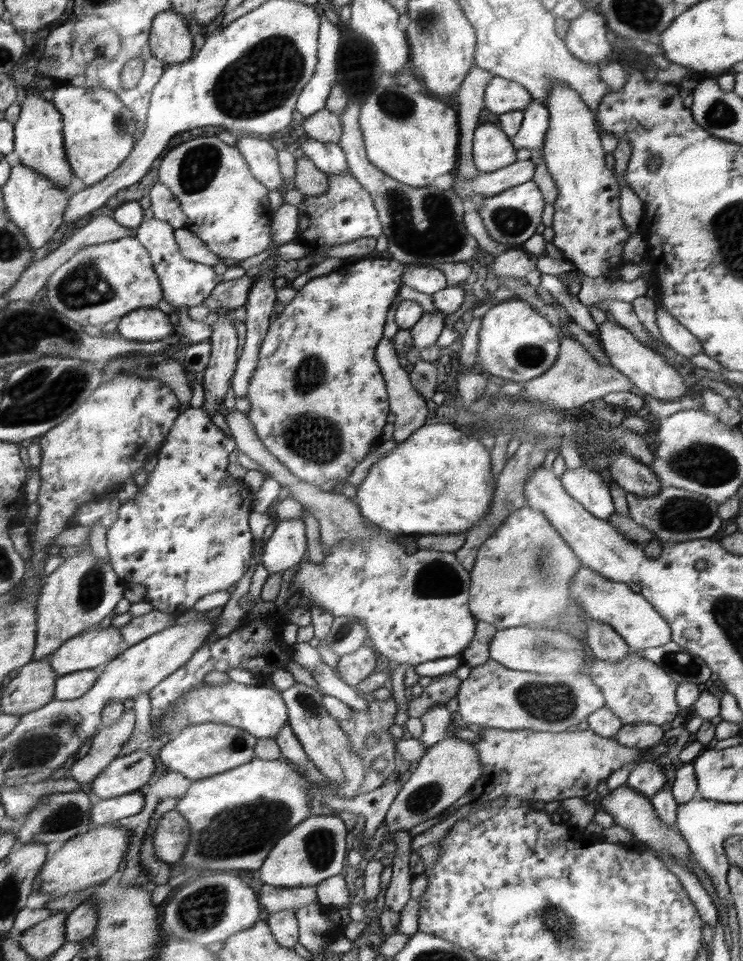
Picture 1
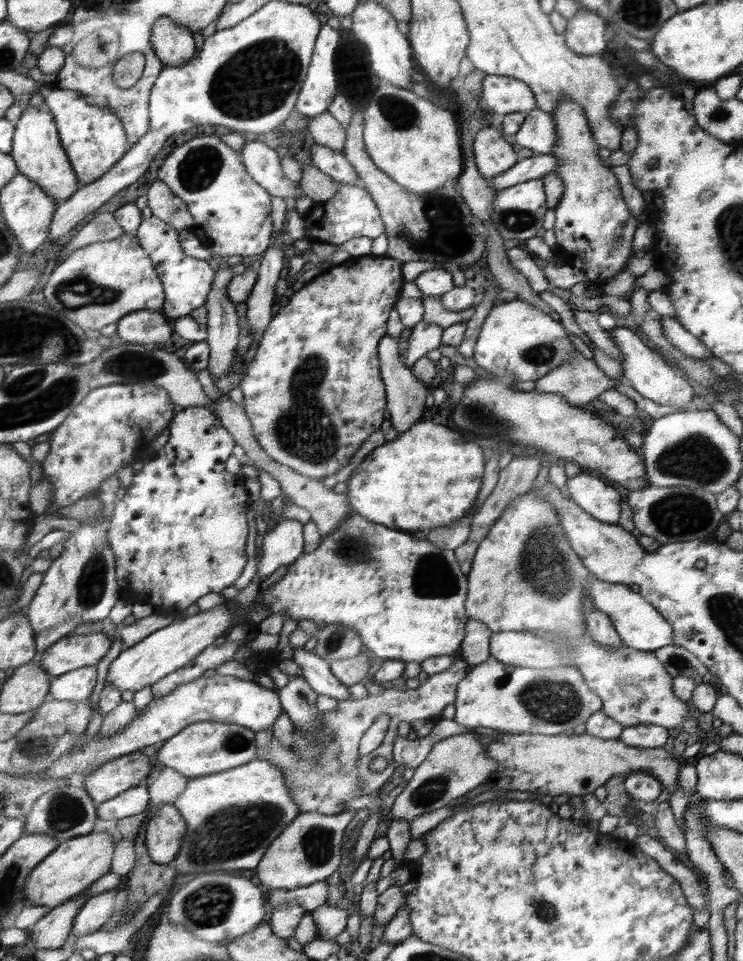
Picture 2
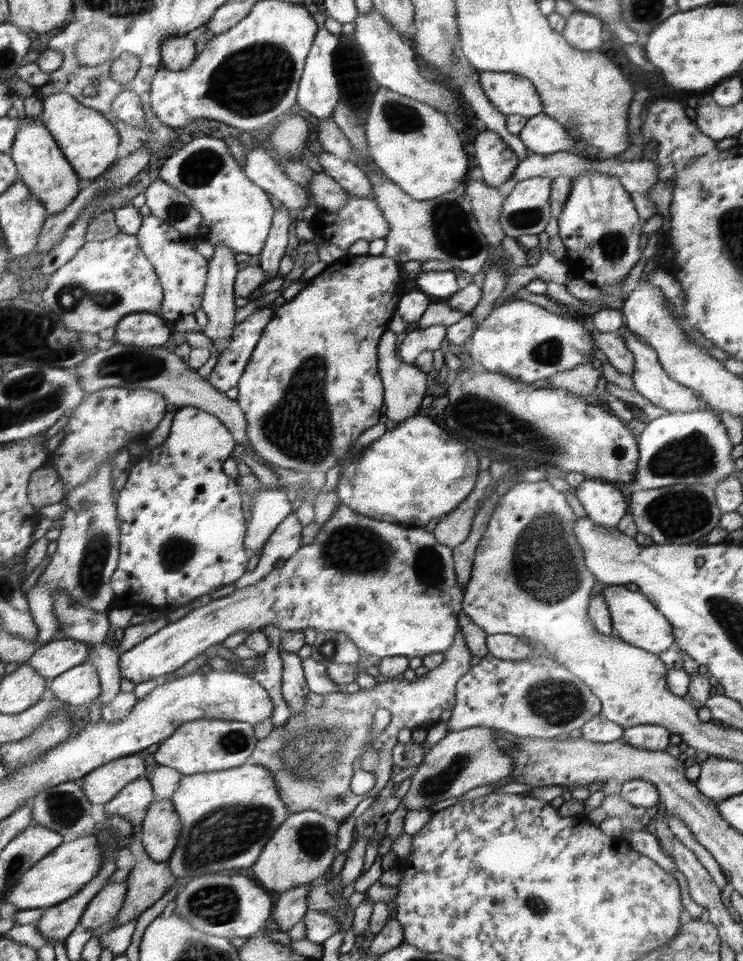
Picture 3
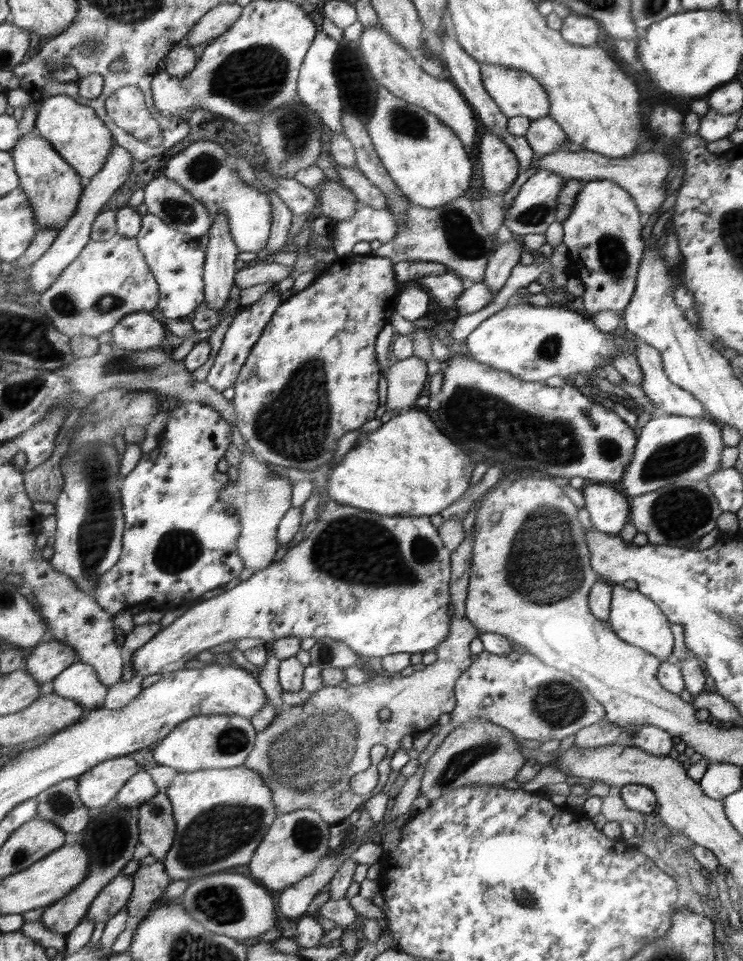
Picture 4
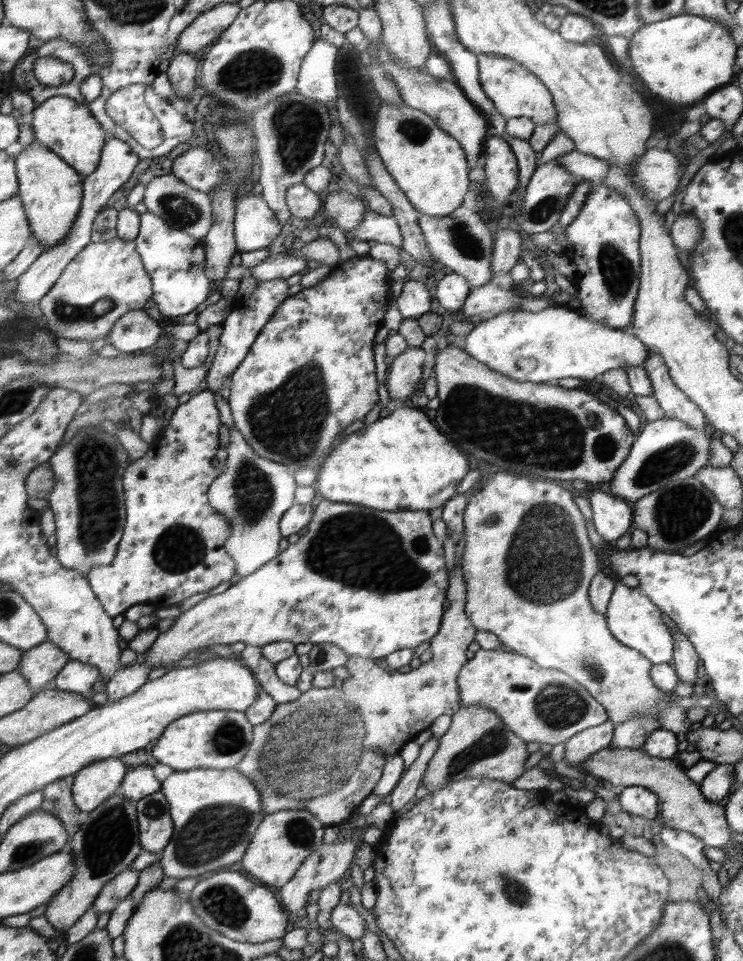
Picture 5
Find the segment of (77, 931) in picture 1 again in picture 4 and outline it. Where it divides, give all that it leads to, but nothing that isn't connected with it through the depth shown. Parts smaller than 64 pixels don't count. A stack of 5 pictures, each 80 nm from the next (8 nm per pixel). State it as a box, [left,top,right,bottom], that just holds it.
[85,875,133,924]

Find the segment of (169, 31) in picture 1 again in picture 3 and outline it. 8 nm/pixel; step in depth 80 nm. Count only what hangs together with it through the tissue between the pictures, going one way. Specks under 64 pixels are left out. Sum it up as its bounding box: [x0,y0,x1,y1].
[162,35,197,71]

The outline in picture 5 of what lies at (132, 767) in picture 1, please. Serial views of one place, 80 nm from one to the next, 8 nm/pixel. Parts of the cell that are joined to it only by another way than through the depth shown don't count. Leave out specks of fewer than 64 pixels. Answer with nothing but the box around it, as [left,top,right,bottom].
[72,757,128,814]

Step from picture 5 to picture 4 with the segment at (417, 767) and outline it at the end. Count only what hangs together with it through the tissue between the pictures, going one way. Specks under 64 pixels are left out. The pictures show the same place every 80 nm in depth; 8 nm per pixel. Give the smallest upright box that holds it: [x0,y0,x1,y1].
[388,651,606,819]

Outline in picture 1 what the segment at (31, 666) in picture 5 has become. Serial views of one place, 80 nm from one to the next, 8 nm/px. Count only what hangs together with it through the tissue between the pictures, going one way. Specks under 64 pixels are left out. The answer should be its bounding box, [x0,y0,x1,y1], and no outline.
[50,626,123,676]

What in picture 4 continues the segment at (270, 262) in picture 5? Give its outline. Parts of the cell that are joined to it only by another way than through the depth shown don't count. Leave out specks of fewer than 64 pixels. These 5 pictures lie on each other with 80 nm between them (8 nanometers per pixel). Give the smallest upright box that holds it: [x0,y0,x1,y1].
[235,262,295,289]

